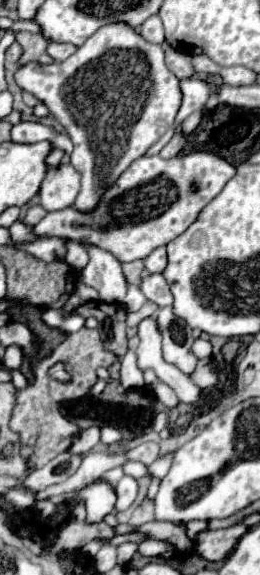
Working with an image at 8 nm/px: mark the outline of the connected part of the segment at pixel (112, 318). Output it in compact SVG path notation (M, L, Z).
M86 303L78 309L82 317L96 317L98 319L98 333L102 343L108 351L116 357L124 357L128 351L128 337L126 337L126 311L122 305L104 305L104 303Z

